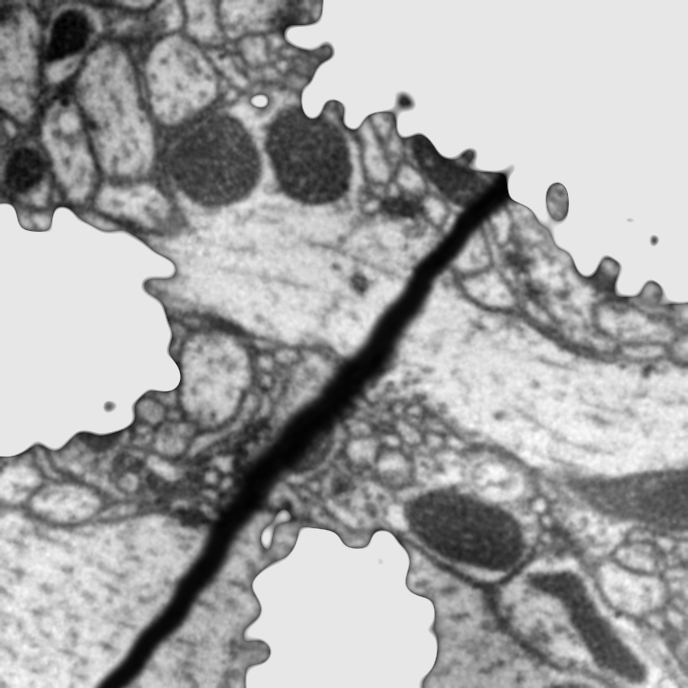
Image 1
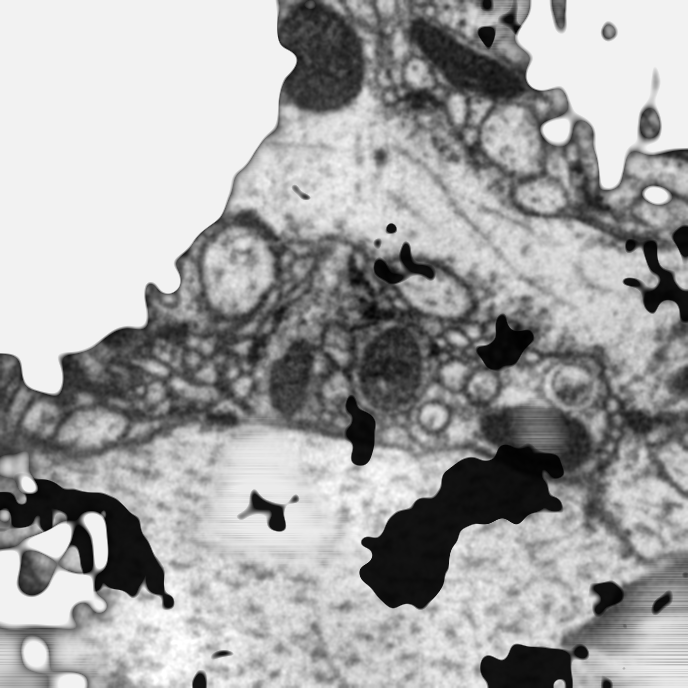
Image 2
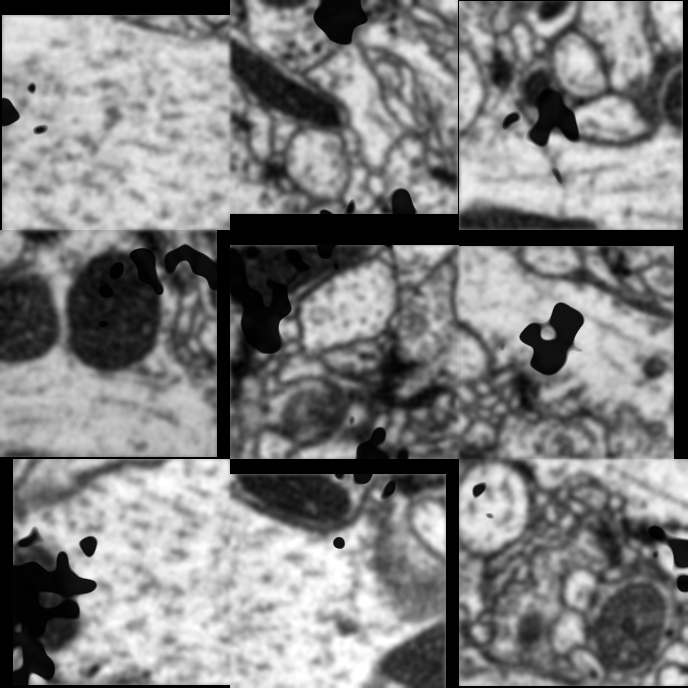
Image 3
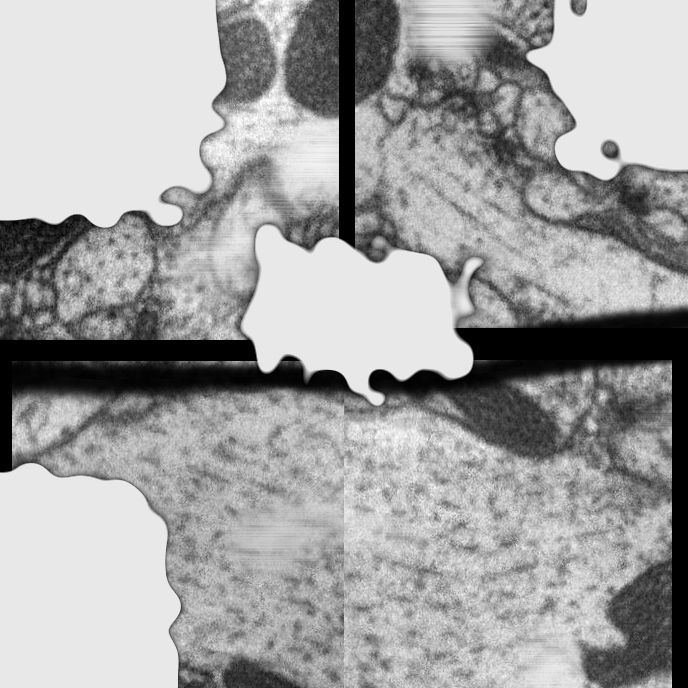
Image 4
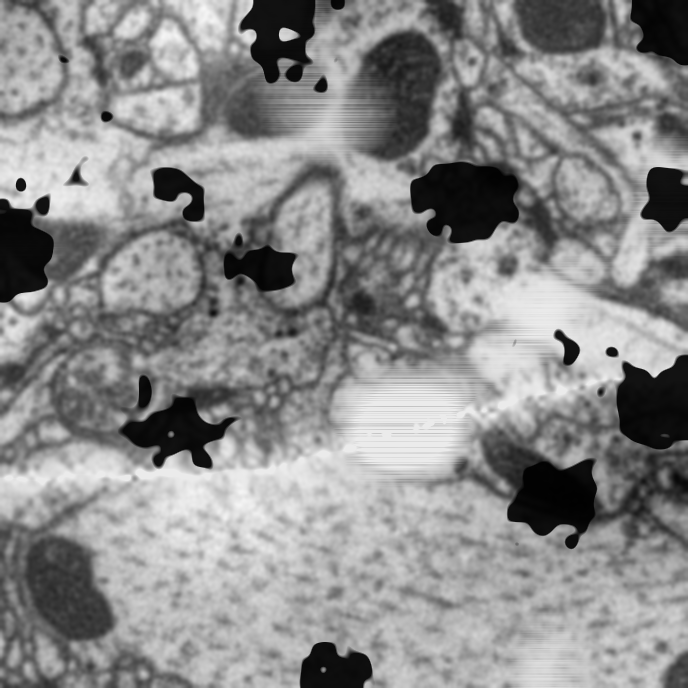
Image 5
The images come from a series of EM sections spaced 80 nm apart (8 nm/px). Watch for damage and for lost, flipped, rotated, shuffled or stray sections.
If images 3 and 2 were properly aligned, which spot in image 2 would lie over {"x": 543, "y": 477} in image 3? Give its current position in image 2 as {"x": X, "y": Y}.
{"x": 288, "y": 226}

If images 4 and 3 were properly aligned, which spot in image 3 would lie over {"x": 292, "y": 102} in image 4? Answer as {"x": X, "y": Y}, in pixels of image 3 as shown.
{"x": 67, "y": 359}

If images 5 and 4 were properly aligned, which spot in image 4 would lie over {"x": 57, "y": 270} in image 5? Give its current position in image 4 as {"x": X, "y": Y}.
{"x": 12, "y": 259}

